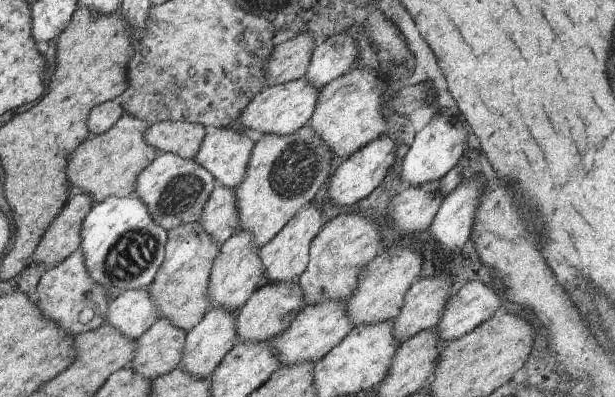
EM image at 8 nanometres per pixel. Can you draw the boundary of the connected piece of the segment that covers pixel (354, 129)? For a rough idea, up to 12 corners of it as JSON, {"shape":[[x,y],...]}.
{"shape":[[353,67],[309,123],[337,161],[385,133],[384,81]]}

